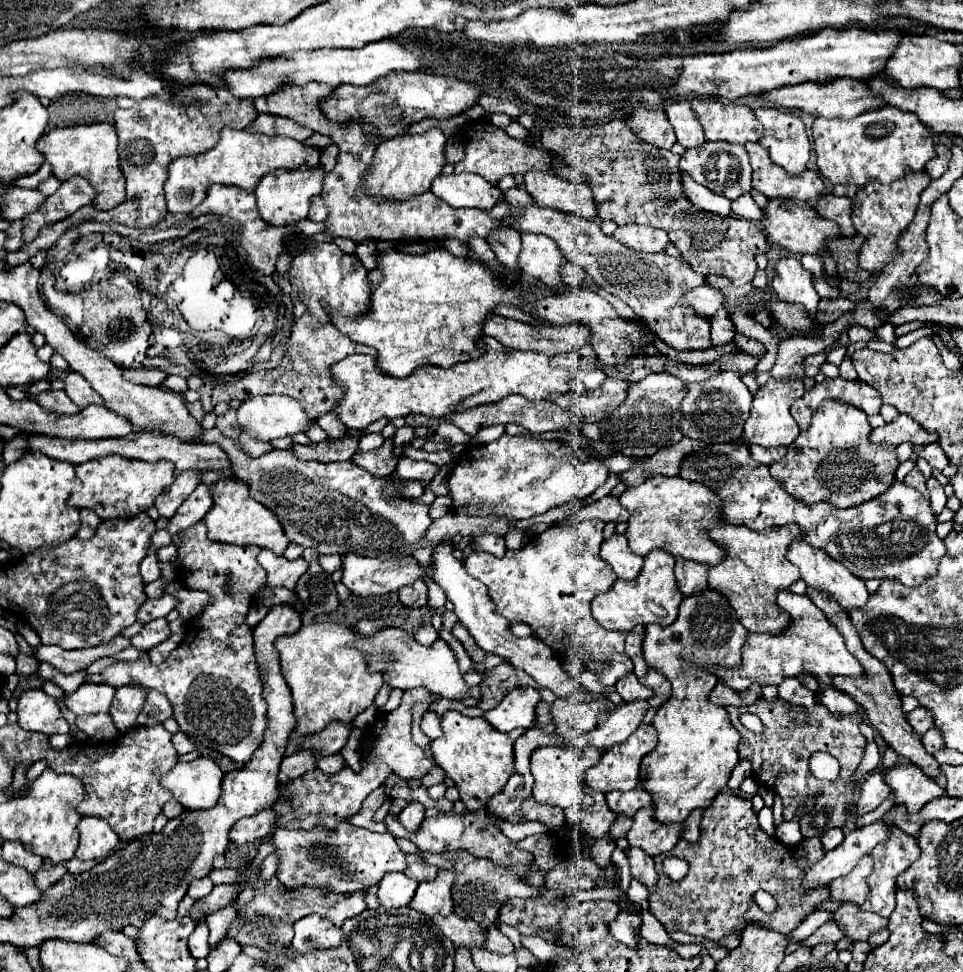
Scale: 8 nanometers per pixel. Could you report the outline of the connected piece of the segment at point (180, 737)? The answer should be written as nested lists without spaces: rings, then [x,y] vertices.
[[[180,731],[172,735],[172,743],[174,743],[174,747],[176,747],[178,755],[184,755],[184,753],[194,751],[194,743],[192,743],[184,733],[180,733]]]

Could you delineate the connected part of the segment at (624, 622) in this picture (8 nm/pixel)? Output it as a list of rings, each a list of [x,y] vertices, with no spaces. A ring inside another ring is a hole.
[[[654,549],[646,555],[644,567],[632,581],[618,579],[608,593],[598,595],[592,601],[592,615],[604,627],[612,631],[632,631],[636,625],[670,625],[678,617],[678,607],[682,603],[682,593],[676,587],[674,574],[676,559],[662,549]]]

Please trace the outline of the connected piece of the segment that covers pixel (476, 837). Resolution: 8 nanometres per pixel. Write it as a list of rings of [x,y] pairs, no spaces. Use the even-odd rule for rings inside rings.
[[[480,809],[476,813],[438,813],[436,817],[424,819],[422,829],[418,829],[418,833],[414,833],[414,837],[410,837],[402,825],[398,825],[398,817],[390,817],[386,815],[384,823],[388,825],[388,831],[394,837],[406,837],[412,839],[422,851],[428,853],[446,853],[446,851],[458,851],[458,849],[466,849],[468,853],[472,853],[474,857],[486,857],[492,859],[498,865],[516,865],[516,863],[532,863],[534,855],[520,849],[514,841],[510,841],[498,827],[500,817],[488,813],[486,809]]]

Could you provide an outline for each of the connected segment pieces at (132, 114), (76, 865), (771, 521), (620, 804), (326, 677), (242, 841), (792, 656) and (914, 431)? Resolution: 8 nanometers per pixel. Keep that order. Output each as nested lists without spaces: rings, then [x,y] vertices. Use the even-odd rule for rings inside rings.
[[[198,85],[184,91],[186,95],[196,95],[202,105],[178,105],[174,101],[158,101],[148,97],[134,103],[130,109],[116,109],[114,127],[118,135],[118,155],[120,169],[126,177],[126,201],[110,211],[98,211],[92,221],[98,223],[120,223],[126,227],[152,227],[160,223],[168,209],[164,201],[164,181],[168,179],[168,165],[180,155],[200,155],[212,149],[222,127],[244,129],[250,125],[258,111],[254,99],[234,99],[222,87]]]
[[[70,859],[70,861],[64,863],[64,867],[66,867],[70,873],[74,873],[74,875],[78,875],[78,873],[82,873],[82,871],[88,871],[88,869],[92,869],[94,865],[96,865],[96,861],[80,861],[80,859]]]
[[[712,443],[710,447],[704,447],[702,451],[688,453],[688,457],[680,465],[680,477],[686,481],[702,483],[710,491],[714,491],[718,497],[722,497],[722,507],[720,507],[722,521],[732,525],[746,525],[754,531],[796,523],[812,547],[826,549],[826,553],[834,555],[840,563],[858,563],[862,579],[898,579],[904,585],[918,585],[934,575],[938,561],[946,553],[942,539],[936,537],[936,515],[932,513],[928,501],[922,499],[916,489],[898,481],[894,481],[886,493],[854,507],[842,509],[828,501],[806,505],[794,499],[792,495],[788,495],[784,485],[770,475],[770,467],[756,463],[750,457],[748,447],[742,443],[720,443],[720,445]]]
[[[642,787],[632,791],[610,791],[606,793],[606,803],[614,813],[626,813],[632,817],[638,809],[650,805],[650,793],[646,793]]]
[[[336,621],[304,625],[298,633],[290,637],[278,637],[276,649],[280,653],[282,675],[294,697],[296,733],[310,735],[322,731],[330,721],[352,723],[366,707],[374,703],[376,693],[384,685],[380,673],[370,673],[366,667],[366,657],[358,649],[346,647],[356,641],[358,635]]]
[[[264,809],[256,817],[246,817],[234,823],[234,827],[230,829],[230,841],[234,841],[236,845],[248,845],[260,841],[262,837],[272,833],[274,823],[276,813],[272,813],[272,809]]]
[[[776,591],[776,605],[788,615],[788,627],[780,633],[748,633],[742,647],[742,665],[738,669],[710,667],[718,679],[736,691],[746,691],[752,683],[778,685],[784,677],[794,677],[798,673],[814,673],[824,685],[830,685],[834,675],[862,677],[862,667],[848,653],[842,635],[826,621],[826,615],[808,601],[806,595]]]
[[[898,415],[890,425],[872,429],[872,433],[870,433],[870,443],[928,445],[928,443],[936,443],[936,441],[938,441],[938,435],[924,431],[918,423],[914,423],[914,419],[910,419],[906,415]]]

